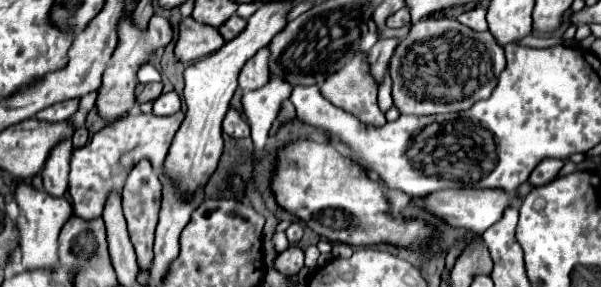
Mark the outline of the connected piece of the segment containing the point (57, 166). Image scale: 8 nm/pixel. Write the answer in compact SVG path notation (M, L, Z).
M62 141L58 143L44 169L42 169L42 181L44 181L44 191L52 197L62 197L66 187L68 187L68 163L70 163L70 151L72 145L70 141Z

